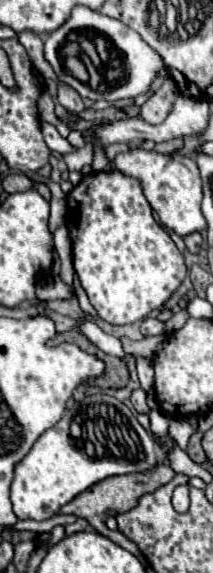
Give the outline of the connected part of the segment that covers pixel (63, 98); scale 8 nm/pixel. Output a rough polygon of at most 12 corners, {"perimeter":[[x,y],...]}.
{"perimeter":[[58,84],[58,102],[76,114],[86,110],[72,88]]}

